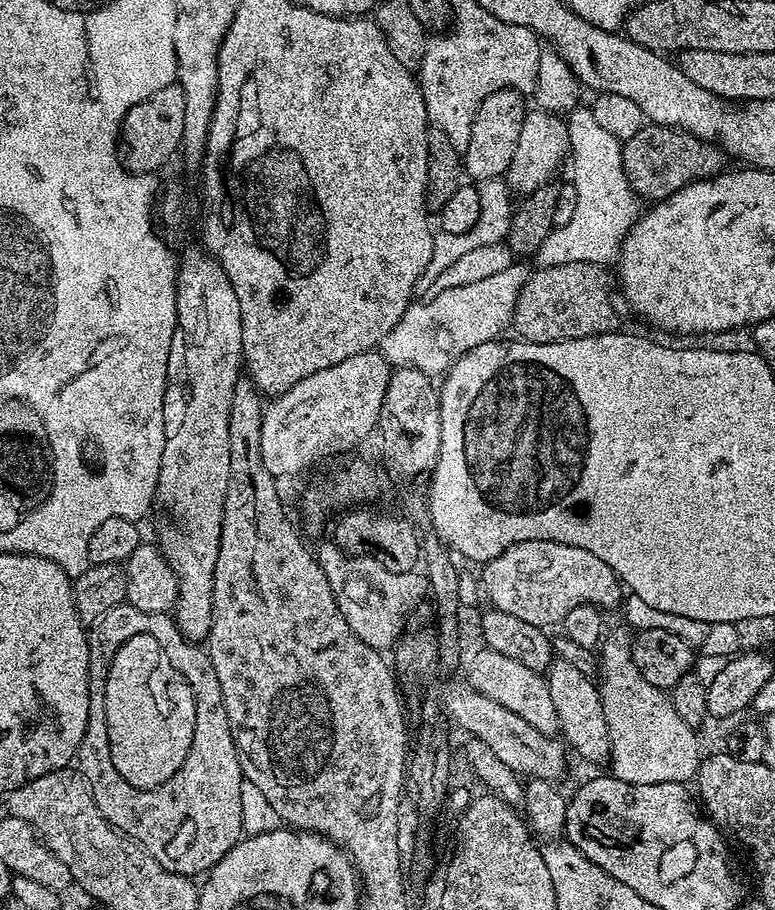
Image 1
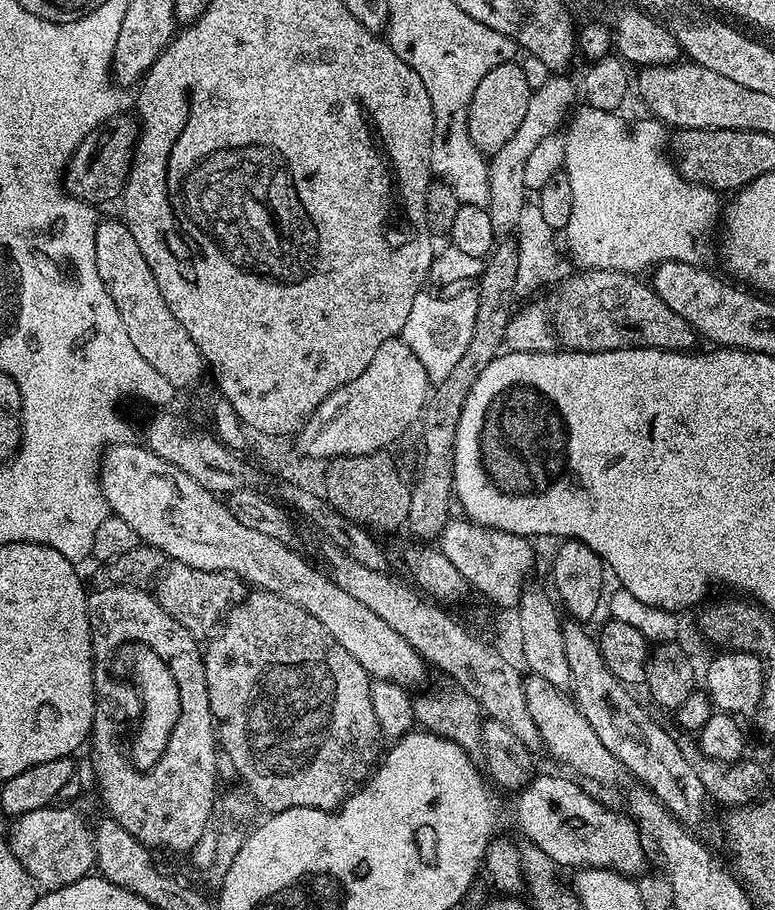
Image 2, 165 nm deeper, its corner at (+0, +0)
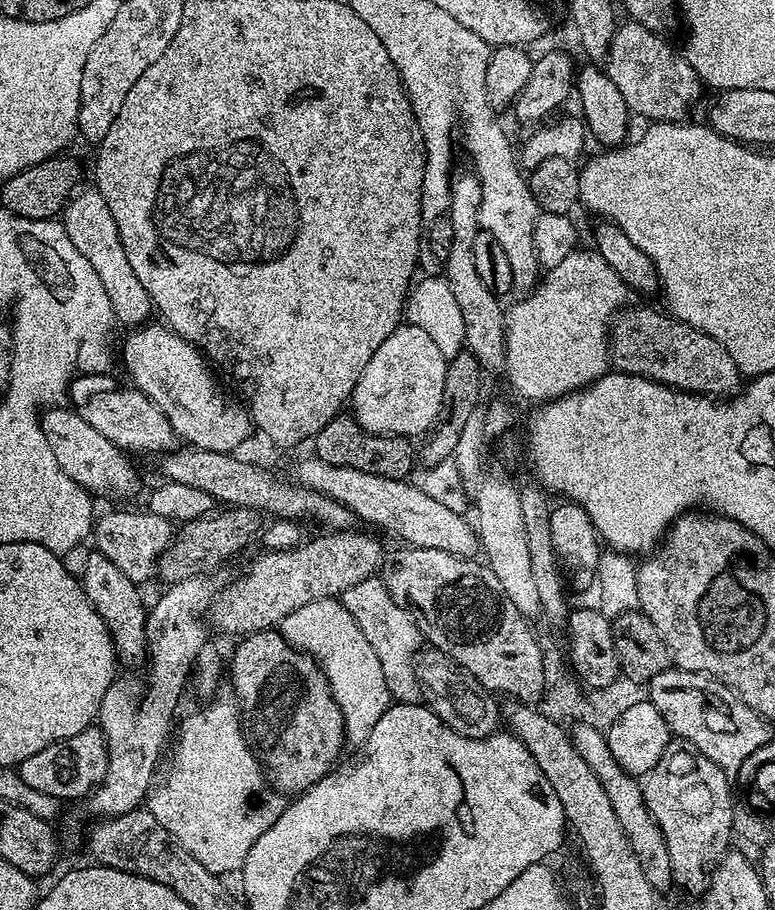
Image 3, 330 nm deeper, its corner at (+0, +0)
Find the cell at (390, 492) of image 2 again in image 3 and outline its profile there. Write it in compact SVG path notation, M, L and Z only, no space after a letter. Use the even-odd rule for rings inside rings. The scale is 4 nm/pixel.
M341 414L326 422L322 430L314 438L316 444L315 459L333 464L357 468L370 474L378 474L395 480L405 479L413 471L414 444L407 436L375 436L364 431L364 427L356 421L355 415ZM348 415L348 416L347 416ZM413 444L413 448L412 448Z

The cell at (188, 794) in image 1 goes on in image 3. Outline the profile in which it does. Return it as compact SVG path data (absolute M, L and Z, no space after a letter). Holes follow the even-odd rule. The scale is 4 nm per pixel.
M95 550L89 552L89 556L84 560L84 576L82 575L86 598L90 598L94 610L98 610L98 614L106 622L117 657L121 661L143 661L146 656L144 627L148 622L148 614L146 604L140 601L141 589L133 580L126 578L126 574L122 574L122 570L118 570L118 566L110 562L110 558Z

